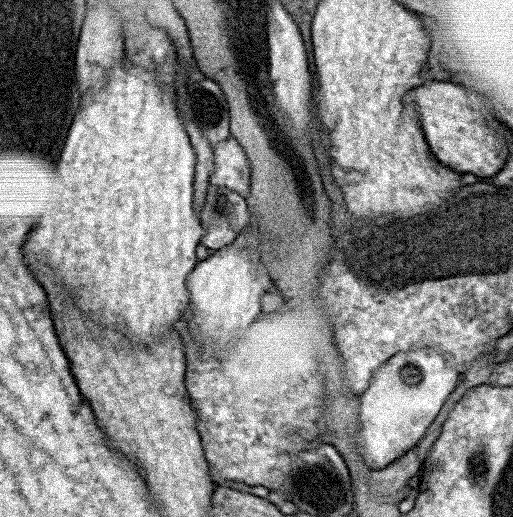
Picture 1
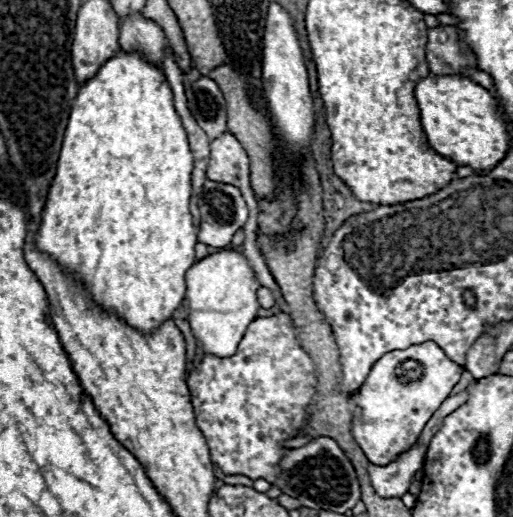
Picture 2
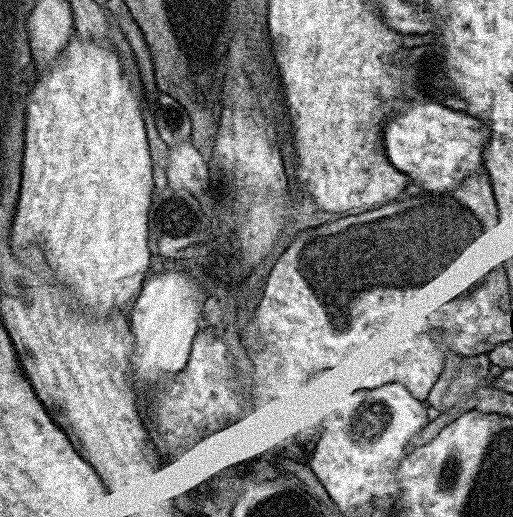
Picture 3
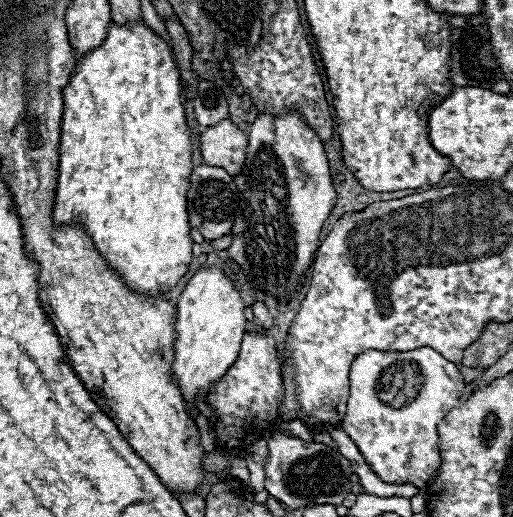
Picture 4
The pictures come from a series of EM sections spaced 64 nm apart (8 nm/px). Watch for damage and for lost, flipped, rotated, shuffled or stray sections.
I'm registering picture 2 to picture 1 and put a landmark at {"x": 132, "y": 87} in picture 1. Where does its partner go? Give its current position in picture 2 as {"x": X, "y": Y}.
{"x": 128, "y": 85}

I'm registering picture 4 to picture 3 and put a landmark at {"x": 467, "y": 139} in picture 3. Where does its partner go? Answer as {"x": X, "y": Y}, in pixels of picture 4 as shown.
{"x": 509, "y": 122}

